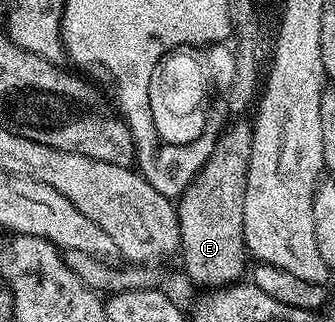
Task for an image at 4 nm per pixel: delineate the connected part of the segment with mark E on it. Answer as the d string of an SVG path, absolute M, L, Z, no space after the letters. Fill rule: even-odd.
M250 123L231 126L224 127L219 133L219 140L213 146L209 158L177 200L183 268L188 278L200 284L203 290L242 281L249 268L249 253L245 242L245 186L249 178L249 158L253 154L253 128Z

